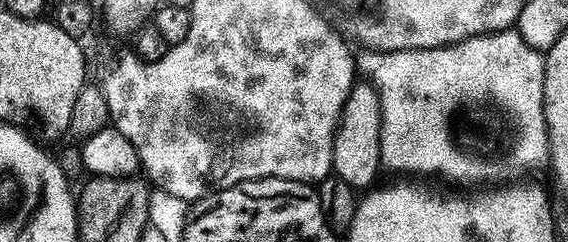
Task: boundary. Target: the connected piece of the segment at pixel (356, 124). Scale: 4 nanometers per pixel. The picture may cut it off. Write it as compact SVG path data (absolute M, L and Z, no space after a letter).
M358 81L345 106L341 109L341 120L333 135L333 174L347 180L355 188L372 187L377 173L382 173L381 164L381 98L377 87L368 81Z

